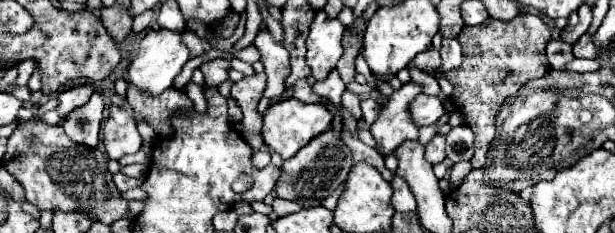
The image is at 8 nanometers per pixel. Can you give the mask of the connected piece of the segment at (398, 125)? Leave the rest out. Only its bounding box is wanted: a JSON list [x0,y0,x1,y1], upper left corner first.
[370,81,422,157]

